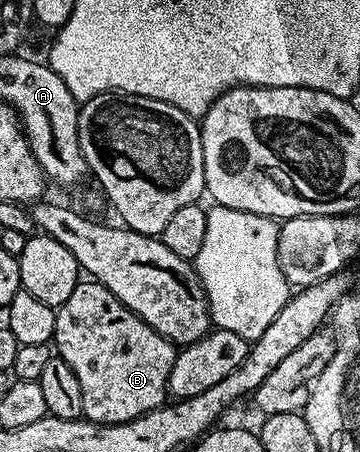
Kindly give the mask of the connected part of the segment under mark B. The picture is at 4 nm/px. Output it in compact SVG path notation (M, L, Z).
M95 281L77 283L74 293L66 297L56 313L54 351L62 361L66 361L66 365L70 365L70 369L74 369L74 377L78 377L78 385L82 389L83 418L92 423L129 423L165 406L169 398L168 378L170 369L174 369L177 350L177 344L146 325L146 321L126 309L126 305L122 305L122 301L118 301L110 289Z

